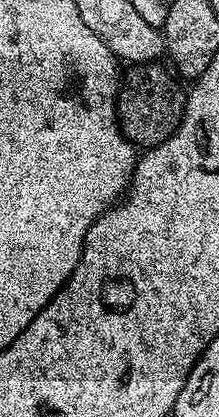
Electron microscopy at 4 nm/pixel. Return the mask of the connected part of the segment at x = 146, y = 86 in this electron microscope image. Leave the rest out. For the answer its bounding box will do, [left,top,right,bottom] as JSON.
[116,62,185,150]

